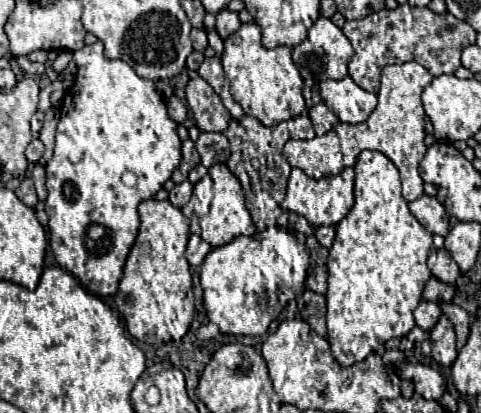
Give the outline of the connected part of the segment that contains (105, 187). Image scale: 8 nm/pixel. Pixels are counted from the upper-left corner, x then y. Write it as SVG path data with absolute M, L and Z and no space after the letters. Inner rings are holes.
M94 42L90 46L84 46L80 50L74 52L74 62L78 66L76 78L74 78L74 86L66 90L64 100L62 100L62 108L60 108L60 120L58 120L58 132L56 132L56 148L54 148L54 156L52 160L46 164L46 190L48 190L48 198L46 198L46 214L50 218L48 222L48 230L50 230L50 248L58 260L58 264L74 274L80 284L90 290L96 296L114 296L114 290L118 290L118 278L122 278L122 266L126 262L126 254L130 252L130 246L134 244L134 238L138 234L138 226L140 226L140 218L138 218L138 204L142 200L154 198L156 192L162 188L162 184L172 176L174 168L182 162L182 154L180 154L180 138L176 132L176 122L170 120L168 112L166 112L166 104L164 98L156 92L154 82L140 78L126 62L122 60L108 60L102 52L102 42Z

